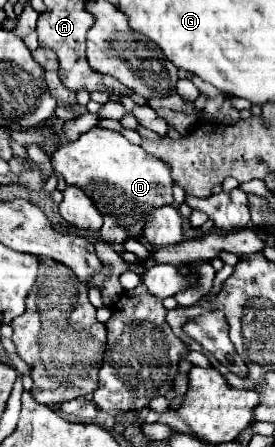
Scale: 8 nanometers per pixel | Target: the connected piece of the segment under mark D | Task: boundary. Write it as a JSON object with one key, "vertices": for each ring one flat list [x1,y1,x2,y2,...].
{"vertices":[[93,127,91,131,87,131,85,135,81,135,79,141,63,145,51,157,51,161,53,161,53,169,65,177,67,185,81,187,85,191,85,195,89,195,93,199,93,203,97,205,97,209,99,209,101,215,113,217,118,226,126,229,133,227,133,225,145,227,153,209,163,207,163,205,173,205,173,185,175,183,173,183,173,177,171,177,171,167,165,161,161,161,159,157,145,153,139,145,129,143,117,131,95,129]]}

